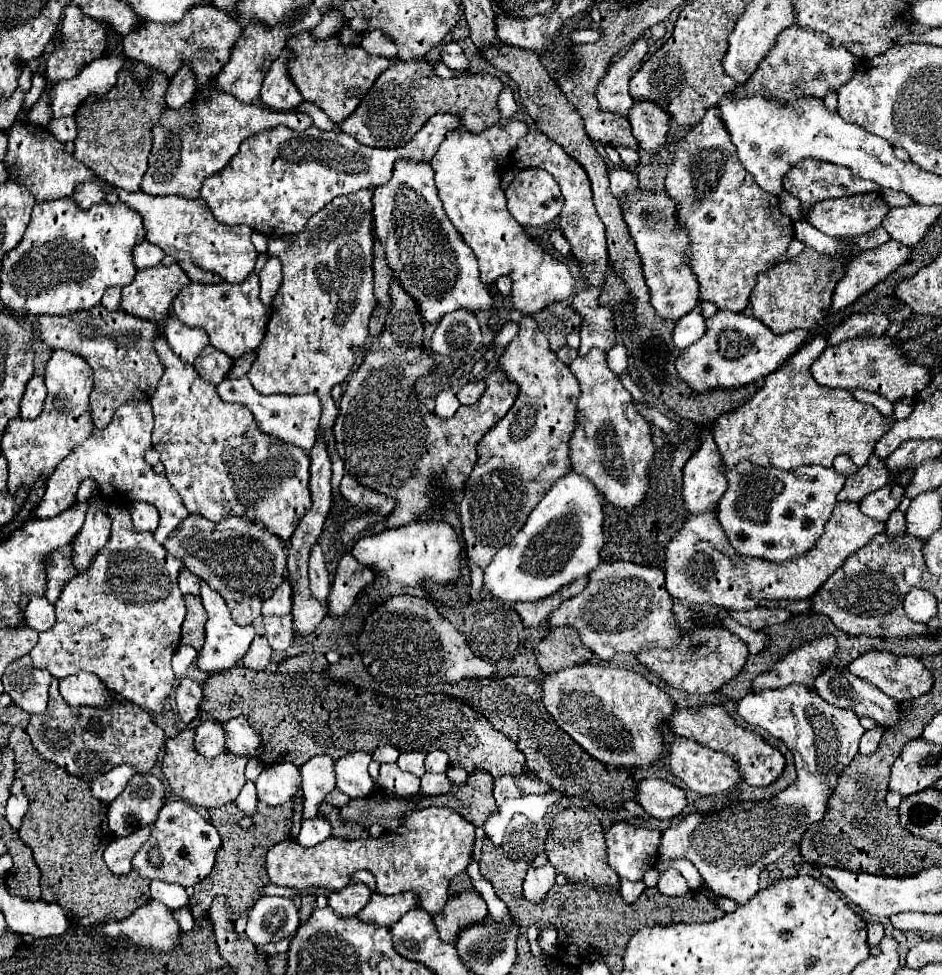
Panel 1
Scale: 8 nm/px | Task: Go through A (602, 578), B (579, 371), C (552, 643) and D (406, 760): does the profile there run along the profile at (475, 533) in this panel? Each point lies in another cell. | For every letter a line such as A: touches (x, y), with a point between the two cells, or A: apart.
A: apart
B: touches (575, 416)
C: apart
D: apart

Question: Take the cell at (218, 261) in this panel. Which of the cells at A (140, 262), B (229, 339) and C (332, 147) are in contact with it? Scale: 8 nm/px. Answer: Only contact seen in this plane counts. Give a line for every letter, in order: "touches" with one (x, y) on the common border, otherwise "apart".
A: touches (155, 245)
B: touches (239, 282)
C: touches (221, 222)

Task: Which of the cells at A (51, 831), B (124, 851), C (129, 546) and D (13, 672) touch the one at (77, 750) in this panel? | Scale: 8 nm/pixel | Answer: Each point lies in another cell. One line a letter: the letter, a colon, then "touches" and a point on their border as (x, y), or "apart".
A: touches (51, 760)
B: apart
C: touches (139, 706)
D: touches (47, 700)

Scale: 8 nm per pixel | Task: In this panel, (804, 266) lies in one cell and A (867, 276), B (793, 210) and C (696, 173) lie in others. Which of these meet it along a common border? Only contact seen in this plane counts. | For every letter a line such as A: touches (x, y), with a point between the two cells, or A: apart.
A: touches (838, 282)
B: apart
C: touches (756, 283)

